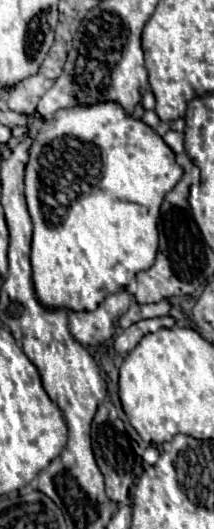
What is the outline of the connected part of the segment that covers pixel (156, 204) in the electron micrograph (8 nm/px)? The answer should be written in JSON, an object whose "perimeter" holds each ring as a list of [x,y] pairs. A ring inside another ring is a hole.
{"perimeter":[[[96,102],[58,110],[34,136],[26,164],[26,202],[34,222],[32,272],[34,288],[46,304],[90,310],[110,292],[150,268],[158,250],[158,216],[164,196],[182,178],[174,152],[148,124],[132,118],[118,102]]]}

